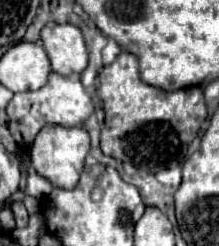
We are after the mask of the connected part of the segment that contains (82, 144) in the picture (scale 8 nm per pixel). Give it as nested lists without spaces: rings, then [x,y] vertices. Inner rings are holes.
[[[46,125],[42,131],[36,135],[32,149],[30,149],[30,159],[32,159],[32,169],[38,175],[44,175],[54,187],[62,189],[72,189],[76,187],[80,173],[84,169],[84,157],[90,151],[90,137],[86,129],[82,127],[60,127],[60,125]]]

